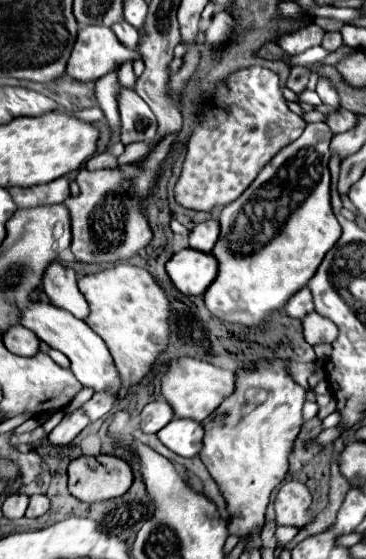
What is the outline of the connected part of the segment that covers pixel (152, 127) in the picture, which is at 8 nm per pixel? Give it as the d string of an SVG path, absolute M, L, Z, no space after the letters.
M121 86L117 104L121 114L119 140L123 144L129 144L133 140L153 142L153 136L157 134L157 118L153 116L149 104L145 104L145 100L141 100L135 90L129 90L125 86Z

